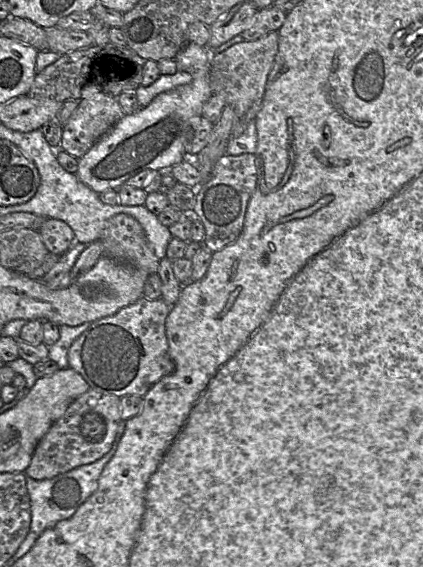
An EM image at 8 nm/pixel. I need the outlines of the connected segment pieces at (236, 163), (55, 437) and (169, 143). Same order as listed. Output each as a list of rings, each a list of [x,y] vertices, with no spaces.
[[[225,154],[216,162],[210,177],[196,189],[196,202],[191,215],[197,216],[202,222],[206,234],[203,246],[213,253],[234,243],[241,234],[257,178],[258,158],[255,154]]]
[[[89,389],[70,403],[65,413],[39,441],[24,472],[26,477],[38,481],[52,479],[97,461],[111,449],[120,422],[120,398]]]
[[[210,67],[192,74],[192,80],[157,95],[151,103],[133,114],[124,115],[78,161],[76,176],[96,193],[118,190],[126,181],[144,170],[161,173],[187,158],[184,150],[184,132],[191,118],[202,113],[204,104],[213,95],[210,86]]]

